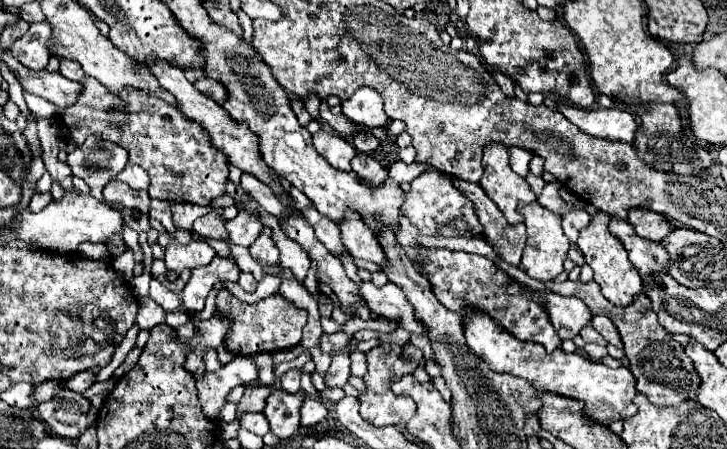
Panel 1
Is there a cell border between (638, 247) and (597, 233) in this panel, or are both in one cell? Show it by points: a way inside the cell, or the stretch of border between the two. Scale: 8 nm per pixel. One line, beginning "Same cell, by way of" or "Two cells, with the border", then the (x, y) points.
Two cells, with the border (608, 215), (610, 217), (609, 231), (625, 247), (629, 261), (637, 268), (644, 283)

